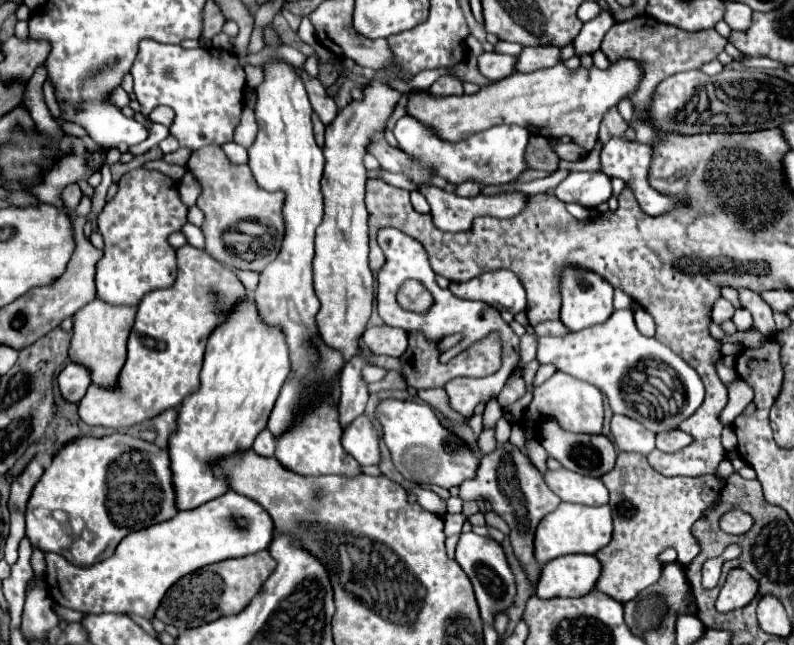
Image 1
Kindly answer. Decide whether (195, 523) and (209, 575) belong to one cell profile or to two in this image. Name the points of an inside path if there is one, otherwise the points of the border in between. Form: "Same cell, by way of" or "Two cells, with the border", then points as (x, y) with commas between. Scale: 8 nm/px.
Two cells, with the border (155, 616), (157, 607), (160, 607), (166, 592), (180, 578), (204, 566), (222, 562), (222, 560), (251, 556), (256, 554), (256, 552), (268, 549)

